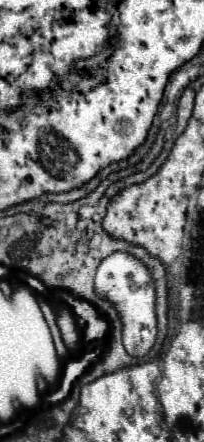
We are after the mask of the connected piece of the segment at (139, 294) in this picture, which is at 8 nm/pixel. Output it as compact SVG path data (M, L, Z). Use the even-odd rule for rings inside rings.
M113 252L99 264L95 286L97 286L97 294L105 294L105 298L113 302L113 306L121 316L125 350L135 358L143 358L145 354L149 354L157 338L155 280L151 276L151 270L129 252Z

